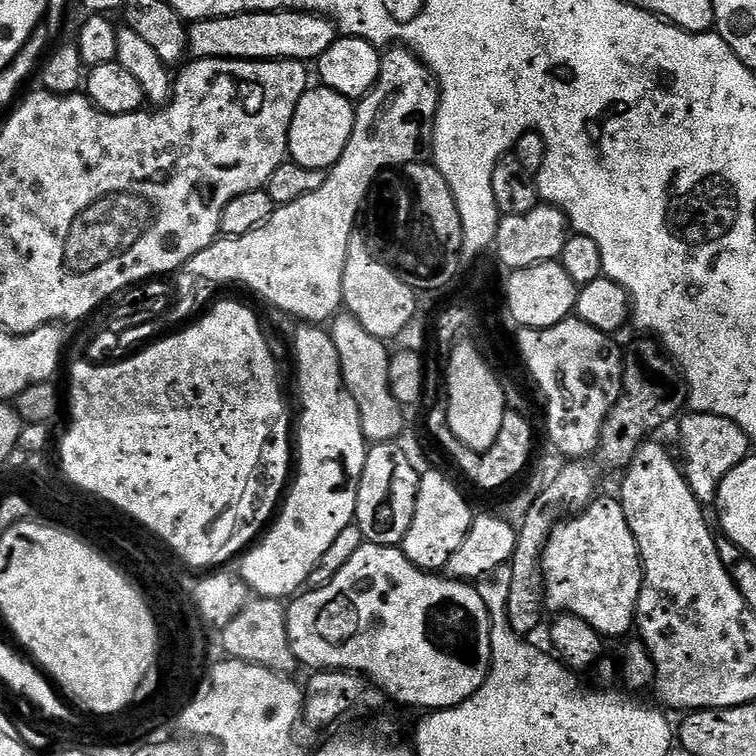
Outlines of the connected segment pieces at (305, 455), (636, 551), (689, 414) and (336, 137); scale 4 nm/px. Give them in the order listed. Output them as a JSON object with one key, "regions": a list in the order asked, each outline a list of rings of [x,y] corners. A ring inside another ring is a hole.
{"regions":[[[[300,326],[296,332],[296,348],[294,344],[294,364],[295,360],[296,376],[300,379],[301,412],[300,433],[297,436],[295,433],[294,448],[295,451],[296,448],[300,451],[300,465],[297,468],[295,465],[294,479],[283,497],[278,515],[271,521],[267,531],[259,537],[258,542],[253,543],[238,560],[239,579],[243,580],[257,597],[265,600],[283,601],[284,596],[295,597],[307,585],[314,566],[318,566],[318,558],[326,554],[327,548],[333,544],[334,538],[338,538],[341,530],[346,530],[346,526],[354,523],[356,495],[370,447],[369,441],[364,438],[362,422],[358,418],[358,406],[354,406],[354,398],[350,398],[344,388],[338,350],[334,350],[331,335],[320,326]]],[[[593,499],[583,512],[561,520],[553,528],[540,555],[540,570],[544,574],[544,603],[549,613],[582,618],[582,622],[586,622],[595,632],[611,638],[633,631],[644,567],[640,561],[640,547],[636,545],[634,534],[630,534],[630,522],[626,522],[619,499],[600,499]]],[[[685,411],[679,417],[679,424],[681,456],[679,459],[682,461],[686,482],[701,506],[715,505],[716,491],[722,478],[726,478],[726,474],[730,474],[730,470],[738,466],[738,462],[742,462],[750,455],[748,436],[734,422],[730,422],[730,418],[722,418],[709,412]]],[[[323,86],[309,87],[294,110],[288,135],[288,155],[291,163],[307,168],[330,170],[342,158],[342,150],[350,142],[354,118],[358,115],[353,101]]]]}

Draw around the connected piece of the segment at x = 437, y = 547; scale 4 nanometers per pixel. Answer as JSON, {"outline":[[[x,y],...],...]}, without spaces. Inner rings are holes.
{"outline":[[[425,471],[414,506],[414,518],[402,541],[404,556],[415,568],[439,573],[446,568],[450,556],[466,538],[473,517],[474,509],[468,505],[467,498],[442,473]]]}

